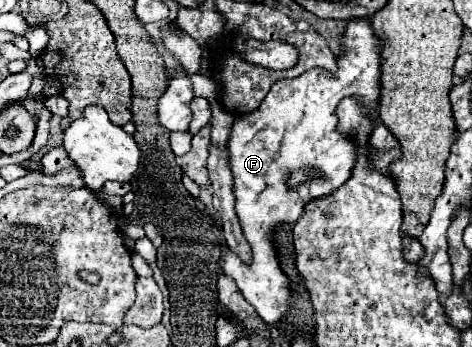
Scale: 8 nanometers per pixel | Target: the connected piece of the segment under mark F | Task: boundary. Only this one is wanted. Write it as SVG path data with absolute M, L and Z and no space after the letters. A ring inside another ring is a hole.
M368 19L348 21L342 43L344 43L346 55L338 57L338 71L334 71L334 73L308 71L294 79L276 81L256 111L252 111L250 115L236 117L232 133L230 133L228 153L230 153L230 171L234 177L236 213L238 213L244 237L250 243L252 261L244 263L236 251L226 249L224 261L222 261L222 271L226 277L232 277L236 281L236 285L242 291L242 295L246 297L246 301L250 305L254 305L258 315L268 325L276 325L284 315L288 315L290 303L292 303L290 279L282 271L278 251L274 247L274 229L282 223L294 223L310 199L324 197L348 181L350 171L354 167L356 151L352 149L354 145L350 143L350 139L336 129L336 125L338 125L336 105L340 103L340 99L344 99L346 95L358 97L360 101L364 101L364 105L370 109L370 113L374 117L374 105L380 95L380 47L382 45L380 45L380 39L374 37L370 21ZM302 169L316 169L318 175L298 183L296 187L290 187L288 181L290 181L292 173L302 171Z

